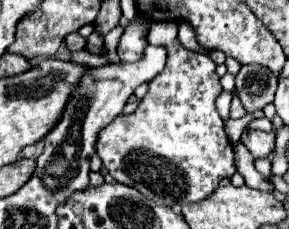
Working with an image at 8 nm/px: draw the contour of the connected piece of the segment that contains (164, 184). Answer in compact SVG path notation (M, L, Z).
M152 22L148 32L148 44L164 46L168 52L166 68L150 82L146 96L140 100L140 106L130 116L118 116L108 124L96 144L96 152L102 158L104 168L114 176L116 182L140 190L148 198L160 196L160 204L188 204L208 198L220 182L232 178L236 172L234 166L234 148L224 132L224 122L216 110L216 98L222 92L220 76L216 74L216 64L204 52L192 52L184 48L178 40L176 22Z

